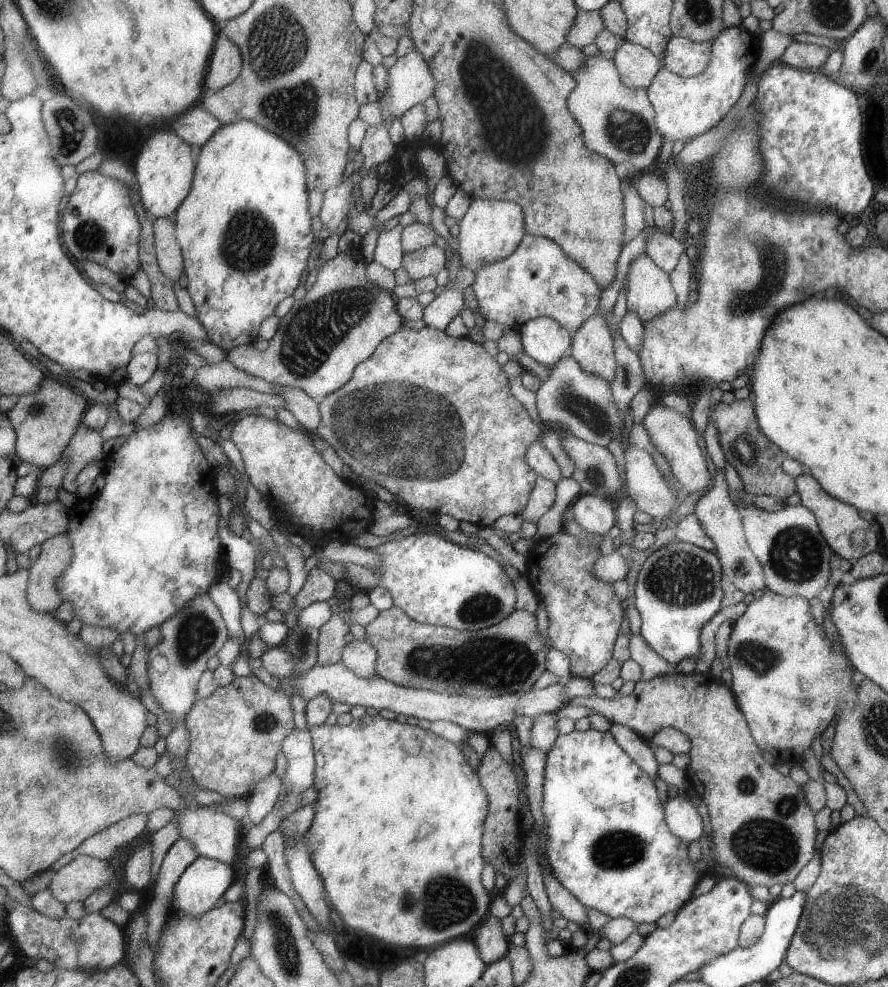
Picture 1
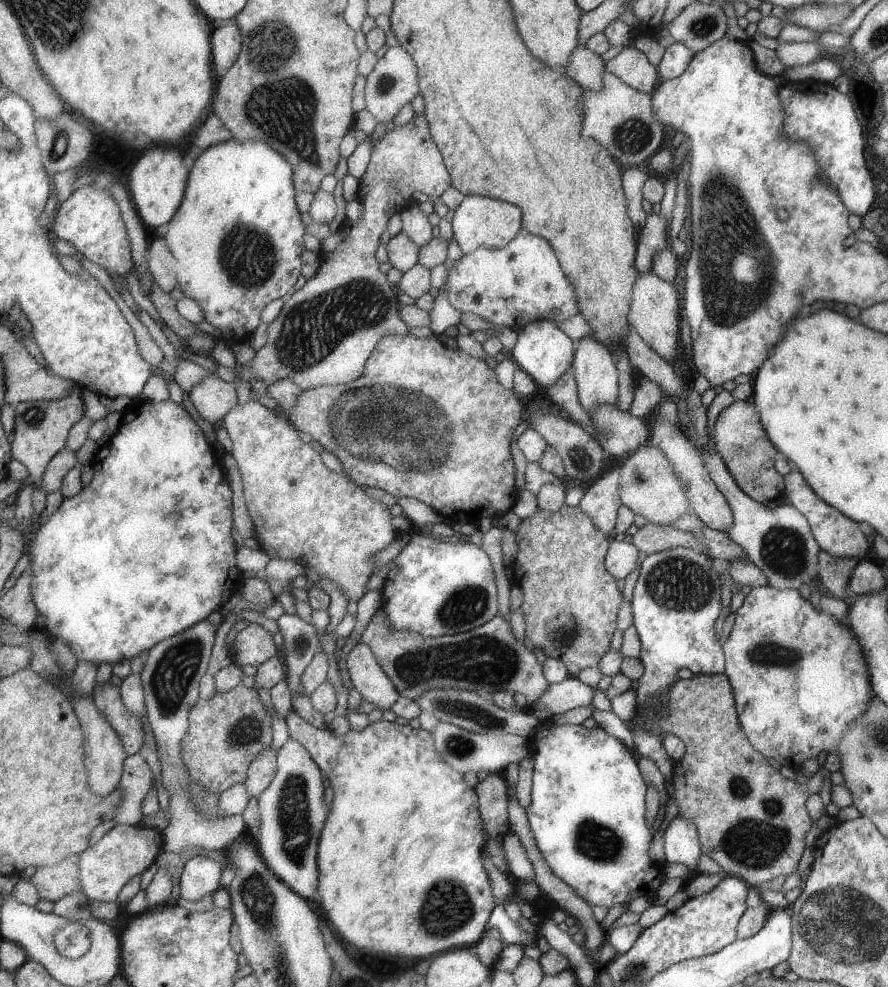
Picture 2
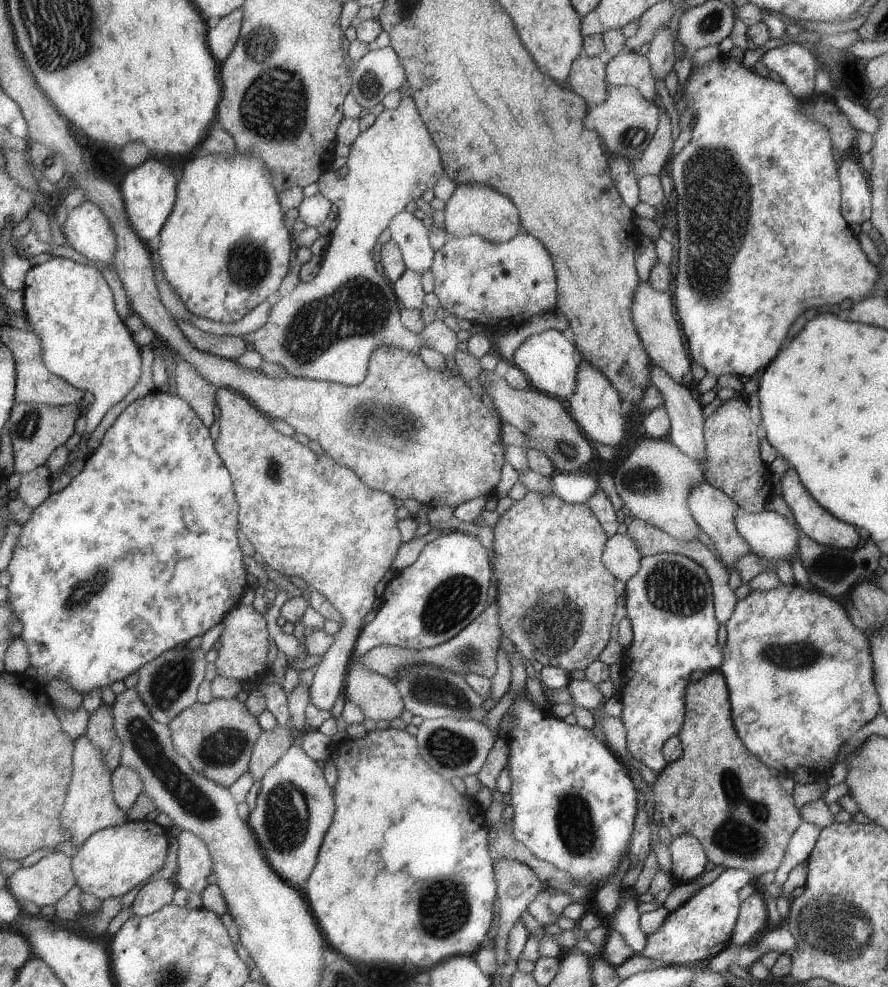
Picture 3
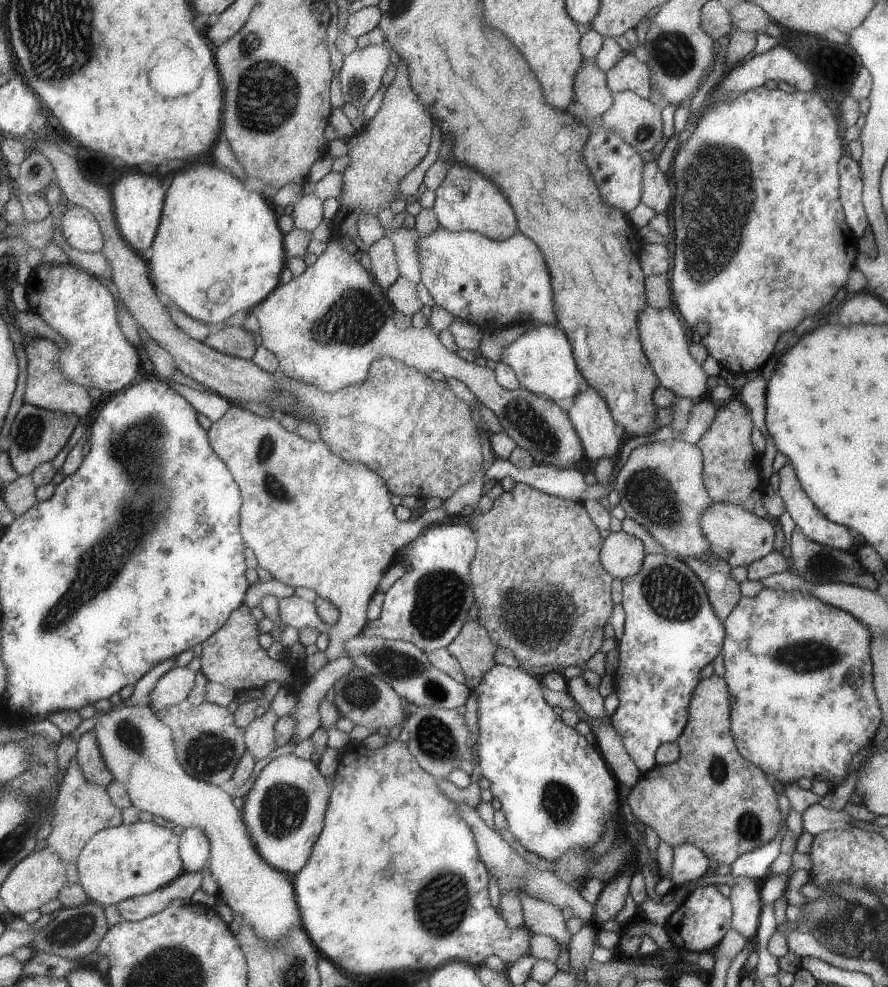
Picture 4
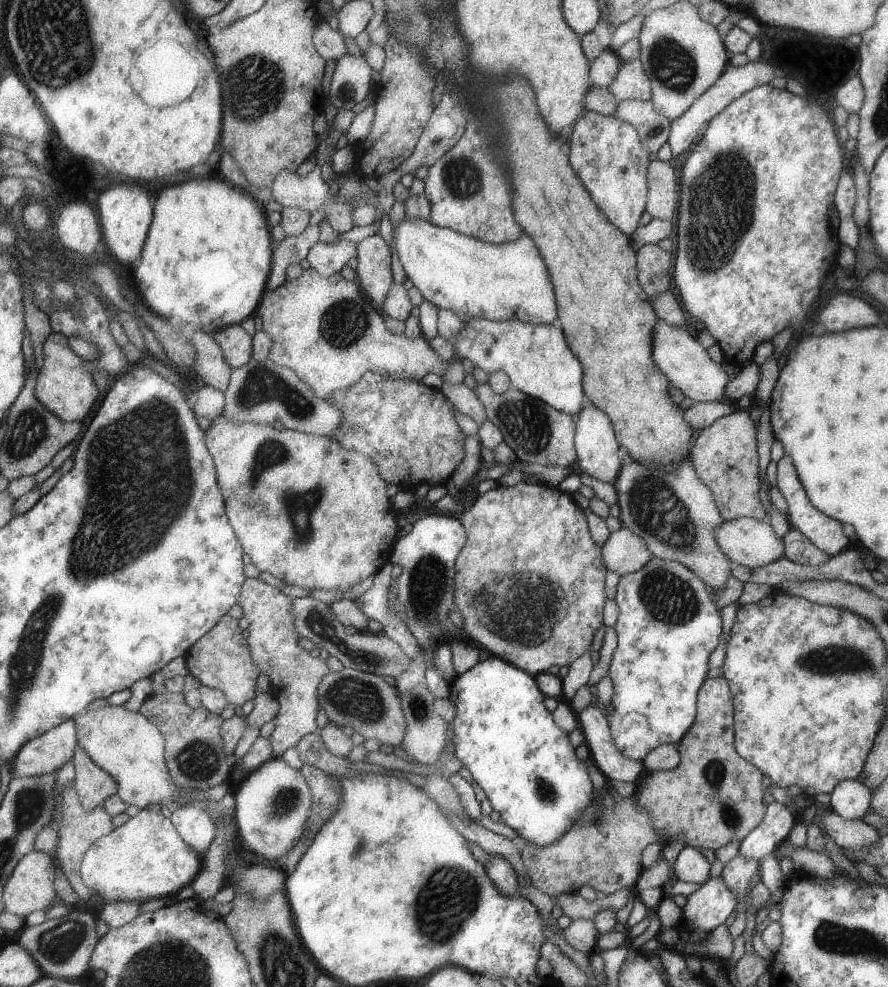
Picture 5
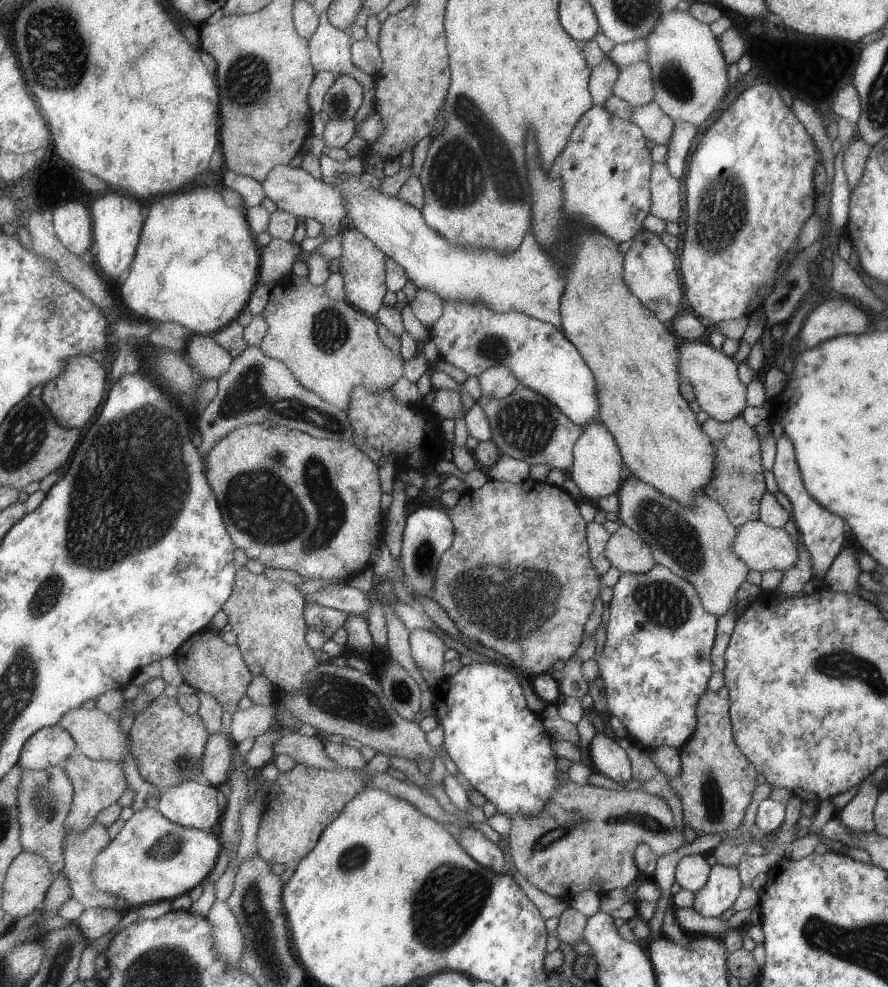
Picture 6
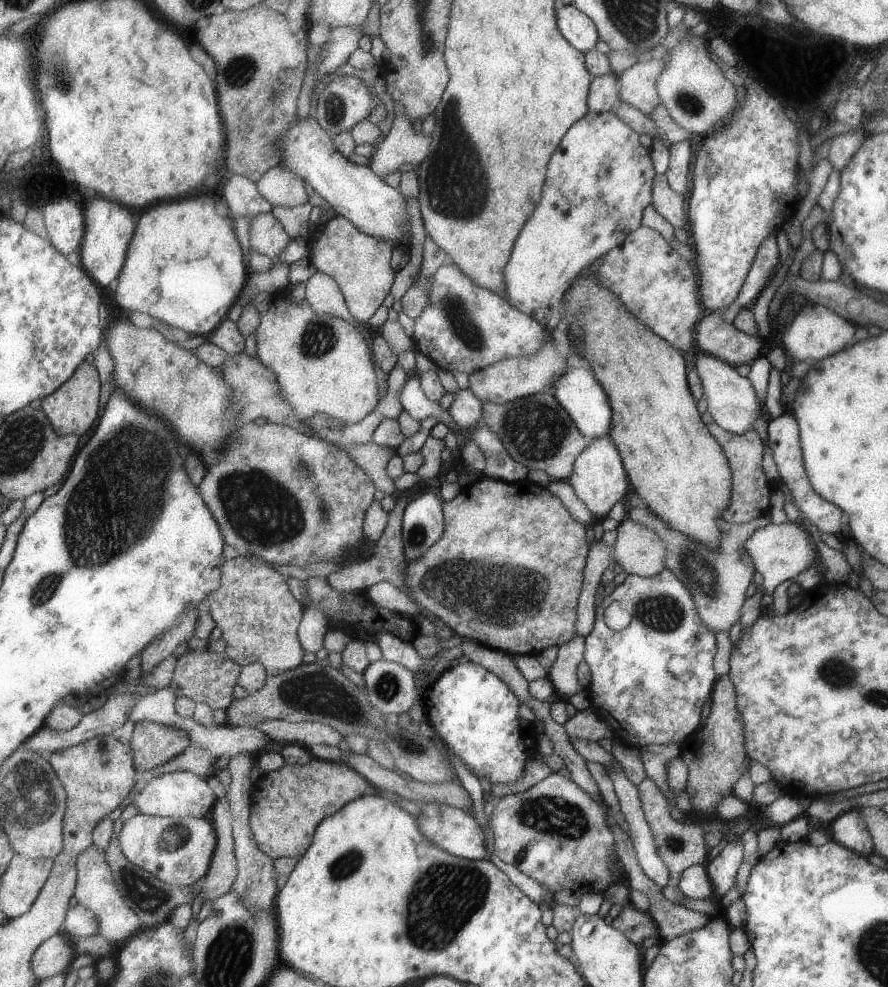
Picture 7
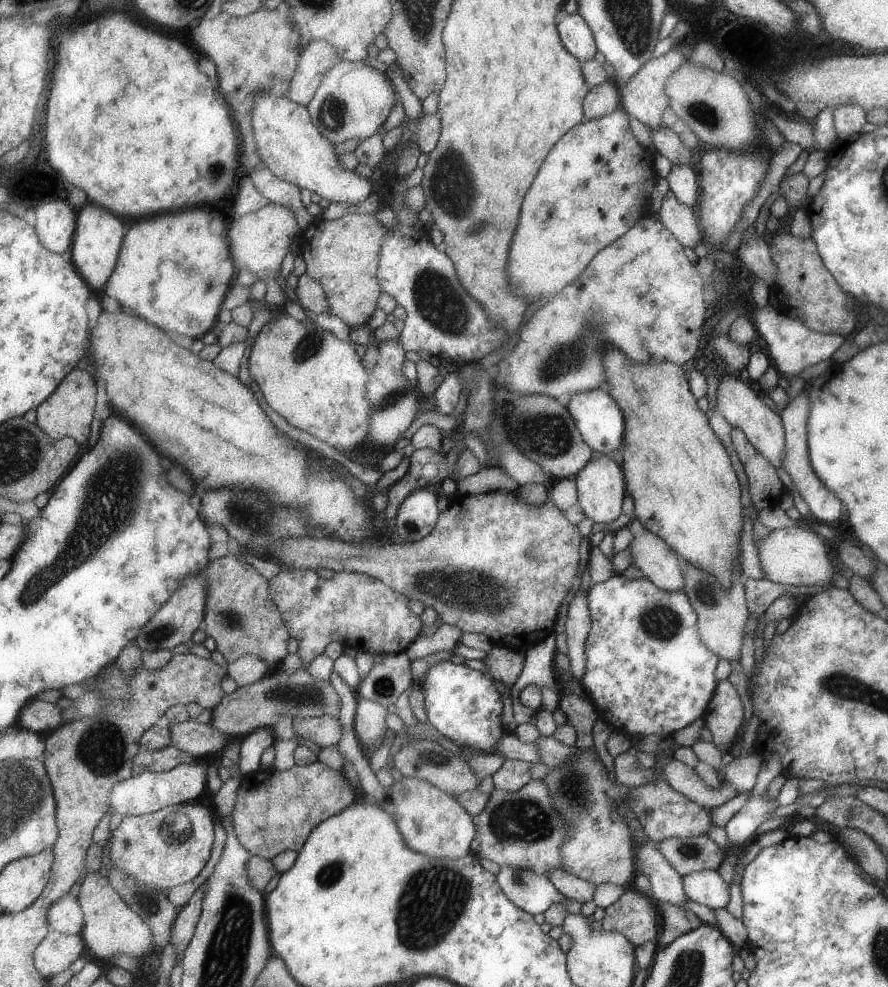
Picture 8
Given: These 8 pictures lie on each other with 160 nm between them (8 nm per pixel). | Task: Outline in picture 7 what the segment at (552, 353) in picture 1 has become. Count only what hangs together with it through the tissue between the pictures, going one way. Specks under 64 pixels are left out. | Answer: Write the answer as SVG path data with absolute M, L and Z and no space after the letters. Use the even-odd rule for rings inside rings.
M452 260L445 262L435 272L435 276L431 278L431 284L433 288L429 292L427 307L423 315L417 318L415 344L416 349L421 348L427 356L431 356L439 368L445 371L455 370L471 376L476 371L485 370L510 357L533 356L537 348L541 348L547 342L545 325L540 324L533 316L528 316L515 306L511 306L502 294L477 286ZM567 368L567 372L563 376L559 376L557 382L553 382L550 392L552 396L555 396L559 405L570 414L579 433L590 441L597 440L601 436L608 437L611 410L609 410L609 404L607 404L607 398L603 394L601 386L597 384L597 379L591 376L585 368Z

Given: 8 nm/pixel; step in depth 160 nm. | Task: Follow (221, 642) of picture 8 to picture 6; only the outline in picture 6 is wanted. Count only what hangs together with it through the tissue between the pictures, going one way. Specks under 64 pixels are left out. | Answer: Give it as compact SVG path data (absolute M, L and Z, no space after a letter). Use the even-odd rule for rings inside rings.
M243 567L238 570L234 594L222 608L230 618L237 634L237 645L254 676L266 676L287 693L301 690L306 676L323 664L307 644L306 603L306 596L299 592L297 585L269 580Z

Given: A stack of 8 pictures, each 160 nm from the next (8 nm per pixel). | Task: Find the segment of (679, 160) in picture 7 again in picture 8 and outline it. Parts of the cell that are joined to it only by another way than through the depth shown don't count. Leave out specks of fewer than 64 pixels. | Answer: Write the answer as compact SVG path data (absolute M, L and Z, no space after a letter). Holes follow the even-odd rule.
M672 165L666 179L669 190L675 195L679 203L696 208L698 203L698 178L692 166Z

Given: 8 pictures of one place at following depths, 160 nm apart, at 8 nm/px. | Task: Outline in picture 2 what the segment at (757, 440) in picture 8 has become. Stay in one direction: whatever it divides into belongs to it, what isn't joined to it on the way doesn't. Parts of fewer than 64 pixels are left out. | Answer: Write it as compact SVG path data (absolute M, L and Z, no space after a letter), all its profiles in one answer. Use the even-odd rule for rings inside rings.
M650 270L644 273L637 273L634 284L631 287L630 320L634 331L641 337L641 340L650 346L663 360L673 362L675 344L677 344L677 314L679 314L679 302L677 292L671 286L671 282L664 281L661 277Z

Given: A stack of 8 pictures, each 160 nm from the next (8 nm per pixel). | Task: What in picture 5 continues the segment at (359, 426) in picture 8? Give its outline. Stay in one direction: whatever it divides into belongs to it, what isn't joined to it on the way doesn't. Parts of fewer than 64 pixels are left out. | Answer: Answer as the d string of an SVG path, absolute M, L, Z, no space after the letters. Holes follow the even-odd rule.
M310 266L299 278L288 278L279 288L267 290L254 316L260 318L261 331L273 339L270 352L273 362L294 370L304 383L313 387L319 398L331 402L338 397L339 392L357 384L369 371L423 382L427 373L445 376L452 363L443 360L423 335L411 338L407 333L393 332L387 326L381 308L375 306L372 298L362 291L358 281L347 280L342 271L324 277L315 267Z

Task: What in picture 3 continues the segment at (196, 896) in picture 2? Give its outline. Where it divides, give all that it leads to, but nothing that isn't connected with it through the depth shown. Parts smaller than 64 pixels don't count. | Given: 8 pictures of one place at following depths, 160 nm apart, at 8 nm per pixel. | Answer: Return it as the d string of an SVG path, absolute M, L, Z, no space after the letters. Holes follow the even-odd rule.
M175 825L167 830L173 828L178 830L178 834L175 835L178 843L178 872L174 879L185 891L201 895L210 885L207 880L211 872L214 872L214 858L210 846L203 837L194 832L183 830Z

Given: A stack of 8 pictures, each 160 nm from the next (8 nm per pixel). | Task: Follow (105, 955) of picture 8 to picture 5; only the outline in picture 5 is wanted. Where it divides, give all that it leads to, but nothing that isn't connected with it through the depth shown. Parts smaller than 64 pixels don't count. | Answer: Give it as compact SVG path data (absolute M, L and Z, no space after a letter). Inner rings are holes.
M75 784L69 785L60 794L58 804L61 805L62 815L60 816L60 824L56 826L60 834L56 852L58 860L56 862L57 865L61 866L68 879L72 882L75 892L80 896L80 900L89 902L95 892L92 888L89 888L82 879L82 862L84 861L84 855L89 850L89 847L95 844L97 839L111 834L111 832L116 829L115 824L113 824L113 815L103 805L88 811L80 799Z

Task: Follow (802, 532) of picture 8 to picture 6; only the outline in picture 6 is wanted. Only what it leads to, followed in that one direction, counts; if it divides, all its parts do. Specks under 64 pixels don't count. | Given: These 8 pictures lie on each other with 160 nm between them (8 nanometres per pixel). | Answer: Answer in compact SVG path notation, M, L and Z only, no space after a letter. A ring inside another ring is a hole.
M762 520L747 521L738 526L730 549L748 569L760 573L775 569L786 571L798 559L795 538L785 530L763 524Z

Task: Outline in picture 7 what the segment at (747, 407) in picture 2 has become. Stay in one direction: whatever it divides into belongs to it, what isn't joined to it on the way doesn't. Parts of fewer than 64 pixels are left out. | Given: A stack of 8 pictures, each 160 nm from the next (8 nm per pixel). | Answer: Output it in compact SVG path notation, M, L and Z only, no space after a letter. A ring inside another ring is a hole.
M715 422L707 424L710 429L711 436L721 445L726 453L726 459L731 467L731 487L730 501L728 505L720 512L720 517L730 523L747 523L751 519L757 519L759 514L763 514L769 506L769 484L767 484L767 476L762 468L762 452L765 451L761 446L761 438L755 434L753 429L735 434L722 429Z

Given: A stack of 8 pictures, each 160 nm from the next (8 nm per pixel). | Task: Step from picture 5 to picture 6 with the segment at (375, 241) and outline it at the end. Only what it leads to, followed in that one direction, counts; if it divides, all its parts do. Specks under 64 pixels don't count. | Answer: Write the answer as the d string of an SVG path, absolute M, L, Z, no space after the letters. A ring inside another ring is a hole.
M357 228L343 230L343 234L341 254L337 258L339 259L339 272L343 273L345 279L346 301L375 318L384 305L383 298L387 296L386 262L388 256L382 248L378 247L378 244L375 244L374 240Z

